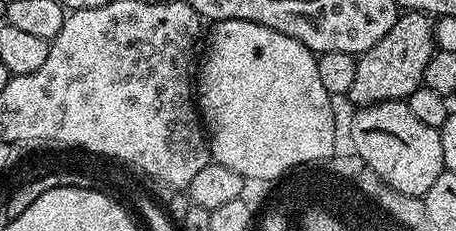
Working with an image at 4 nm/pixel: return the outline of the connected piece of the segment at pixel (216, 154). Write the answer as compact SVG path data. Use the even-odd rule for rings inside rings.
M220 21L214 26L211 42L207 45L207 54L203 57L203 66L197 69L197 108L206 132L209 134L209 148L214 164L229 167L229 171L237 171L242 177L257 179L260 183L271 183L274 177L282 173L290 174L300 166L327 160L336 152L335 149L335 109L333 98L325 91L321 78L317 76L317 57L297 39L289 39L289 35L281 35L281 31L269 31L269 27L261 27L257 23L241 23L240 21Z

